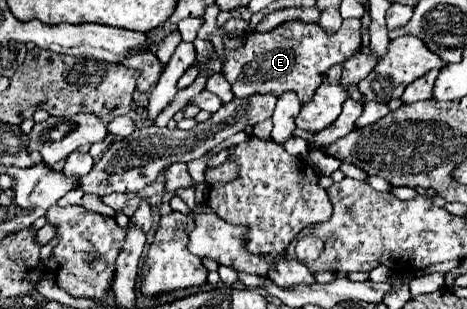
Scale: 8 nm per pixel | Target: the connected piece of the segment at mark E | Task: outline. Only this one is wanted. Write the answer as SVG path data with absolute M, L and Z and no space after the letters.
M351 18L343 20L343 26L337 34L325 34L317 24L305 22L287 22L269 30L265 34L251 32L245 38L245 44L237 50L225 50L225 60L219 60L217 50L211 52L207 62L195 60L195 68L199 72L207 72L213 76L221 72L231 84L231 92L235 98L247 98L251 94L283 94L295 92L299 100L305 104L311 100L315 88L323 82L327 70L335 64L349 60L361 46L361 20Z

